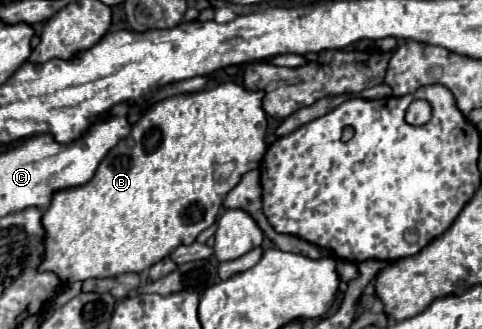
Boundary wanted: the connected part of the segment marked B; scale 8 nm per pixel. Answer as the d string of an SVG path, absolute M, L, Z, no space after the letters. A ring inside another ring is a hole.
M224 83L208 91L158 101L138 123L134 123L130 135L108 151L88 183L52 193L50 207L42 215L46 235L38 271L56 273L66 285L86 279L118 277L124 273L144 273L154 263L168 257L176 247L194 243L218 217L228 191L238 185L246 171L258 169L266 155L268 145L264 137L268 123L260 101L260 91L246 91L236 83ZM228 161L236 161L234 173L228 181L214 183L214 165Z

